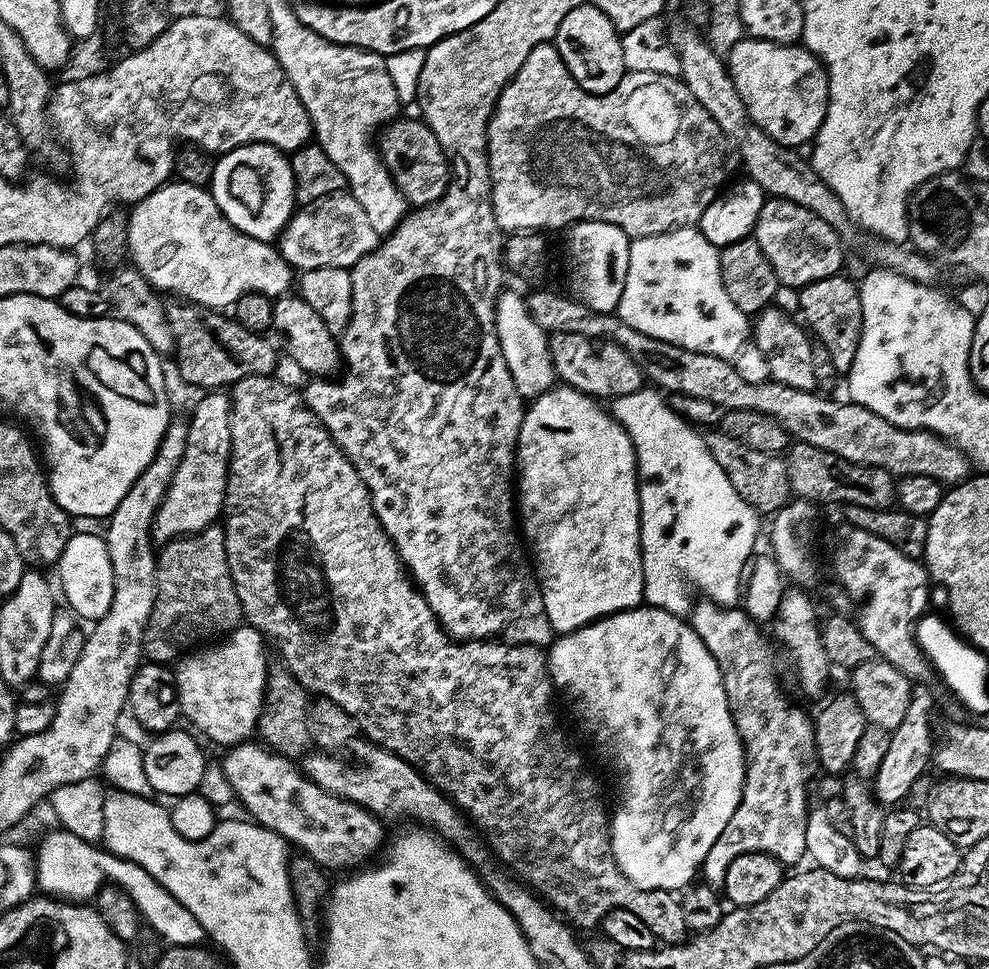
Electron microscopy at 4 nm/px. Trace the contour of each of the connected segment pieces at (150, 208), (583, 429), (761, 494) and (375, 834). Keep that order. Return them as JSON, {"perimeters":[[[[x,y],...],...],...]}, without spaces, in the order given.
{"perimeters":[[[[169,182],[164,187],[154,190],[146,198],[142,198],[136,204],[131,205],[128,213],[129,222],[129,242],[128,242],[128,256],[131,263],[145,276],[156,289],[157,293],[165,294],[164,292],[173,292],[173,297],[179,298],[181,301],[190,304],[199,304],[205,310],[224,310],[235,305],[236,299],[247,292],[260,292],[264,296],[271,296],[273,298],[283,296],[289,291],[288,288],[293,287],[294,284],[294,269],[292,265],[283,260],[279,251],[269,241],[259,240],[258,238],[250,238],[246,234],[242,234],[236,227],[222,214],[222,210],[218,210],[218,206],[214,202],[211,191],[208,188],[199,188],[193,184],[186,184],[183,182]]],[[[553,386],[549,392],[544,392],[525,407],[524,421],[516,443],[518,520],[522,525],[523,535],[530,545],[530,552],[534,557],[534,571],[540,582],[542,602],[546,606],[546,614],[550,618],[553,633],[556,634],[573,632],[582,626],[593,624],[604,616],[612,616],[615,612],[625,612],[628,608],[637,607],[643,601],[640,599],[644,596],[646,573],[640,553],[640,477],[636,475],[634,446],[626,430],[613,418],[611,411],[607,407],[599,408],[596,404],[599,403],[593,397],[586,395],[585,392],[579,392],[577,388]]],[[[719,430],[705,431],[703,437],[714,462],[718,462],[726,478],[730,478],[730,486],[734,486],[734,490],[738,490],[738,494],[742,494],[744,501],[755,508],[757,513],[775,514],[788,503],[793,491],[788,477],[788,461],[783,455],[750,450],[750,446],[730,438]]],[[[252,743],[229,747],[223,753],[222,765],[235,799],[244,803],[245,810],[249,812],[247,815],[255,823],[281,836],[293,849],[301,848],[307,859],[324,870],[359,869],[373,859],[371,856],[376,851],[379,853],[385,847],[385,825],[379,816],[368,808],[322,790],[297,765],[295,768],[289,757],[273,752],[263,743]]]]}

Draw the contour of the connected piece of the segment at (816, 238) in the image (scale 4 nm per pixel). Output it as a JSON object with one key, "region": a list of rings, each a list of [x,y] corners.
{"region":[[[765,199],[758,214],[754,238],[761,252],[769,259],[779,283],[789,284],[799,290],[818,278],[830,278],[841,271],[844,264],[844,248],[840,245],[841,233],[837,232],[818,214],[806,210],[789,200]]]}

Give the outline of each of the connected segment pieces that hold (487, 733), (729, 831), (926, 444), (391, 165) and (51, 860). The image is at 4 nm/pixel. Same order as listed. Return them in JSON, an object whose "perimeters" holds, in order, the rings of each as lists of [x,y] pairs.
{"perimeters":[[[[275,375],[251,376],[250,378],[242,378],[237,384],[231,385],[230,388],[230,399],[232,401],[232,413],[230,414],[232,457],[228,459],[228,481],[226,482],[226,490],[224,491],[222,527],[224,529],[224,541],[226,542],[226,558],[228,559],[230,574],[232,575],[234,586],[236,587],[236,593],[240,599],[240,610],[243,619],[247,621],[249,625],[255,627],[257,631],[263,633],[268,640],[272,639],[273,642],[276,643],[276,648],[280,651],[281,656],[279,656],[279,659],[282,661],[284,667],[290,670],[290,674],[294,674],[294,678],[298,678],[298,682],[307,692],[309,692],[313,697],[323,698],[330,702],[334,702],[338,706],[342,706],[342,710],[346,710],[346,714],[350,714],[352,719],[356,721],[359,731],[363,733],[363,735],[365,732],[365,734],[372,739],[371,743],[373,745],[382,747],[388,752],[394,753],[395,756],[401,756],[402,759],[408,761],[408,763],[416,765],[416,767],[424,773],[424,777],[426,777],[426,779],[428,779],[428,781],[430,781],[439,792],[444,793],[444,795],[456,805],[460,812],[462,812],[477,829],[480,827],[481,830],[484,831],[485,837],[483,836],[483,839],[486,841],[487,847],[494,853],[495,859],[497,856],[497,858],[501,860],[501,862],[499,861],[501,865],[509,864],[509,866],[504,866],[511,869],[511,871],[515,873],[515,875],[519,877],[527,887],[531,888],[533,892],[543,897],[543,899],[547,901],[547,903],[551,905],[551,907],[555,909],[561,917],[566,918],[569,925],[575,926],[577,929],[595,929],[597,925],[599,925],[603,916],[610,914],[610,910],[618,910],[621,908],[622,910],[631,910],[637,918],[642,918],[642,922],[646,922],[646,926],[650,926],[650,930],[654,935],[656,935],[657,941],[683,941],[686,933],[689,931],[689,927],[686,922],[686,918],[682,914],[682,906],[680,905],[679,899],[670,892],[663,892],[662,890],[646,890],[645,888],[634,886],[634,882],[630,882],[630,878],[626,878],[626,874],[622,874],[622,870],[614,858],[614,854],[612,853],[612,829],[610,827],[609,805],[604,805],[604,796],[600,793],[600,784],[594,777],[592,777],[592,772],[588,769],[588,764],[584,761],[583,754],[580,753],[566,737],[564,737],[564,732],[558,725],[556,725],[556,716],[552,713],[551,700],[552,692],[554,696],[554,685],[552,683],[552,677],[548,674],[548,658],[545,649],[535,644],[510,644],[507,642],[497,642],[495,639],[466,640],[461,642],[449,636],[448,633],[444,631],[440,621],[436,619],[434,610],[430,610],[430,606],[426,602],[426,598],[420,593],[420,590],[416,587],[412,577],[408,575],[404,565],[401,564],[400,556],[397,554],[394,545],[392,545],[392,539],[385,534],[384,527],[382,527],[378,522],[378,518],[372,510],[372,499],[366,490],[366,486],[362,482],[362,478],[358,474],[358,470],[354,470],[354,466],[346,458],[344,451],[340,449],[334,441],[332,441],[332,436],[324,429],[324,427],[322,427],[318,417],[306,407],[301,393],[297,391],[297,389],[295,392],[290,385],[283,384],[282,381],[276,379],[277,377]]],[[[704,598],[693,607],[690,613],[692,629],[702,638],[706,650],[718,662],[718,670],[722,674],[722,682],[726,690],[726,698],[730,706],[730,714],[734,726],[740,735],[744,747],[744,785],[742,798],[738,802],[738,810],[726,822],[723,839],[714,842],[711,863],[723,866],[728,863],[729,853],[720,852],[726,846],[738,852],[765,852],[779,860],[785,866],[796,864],[806,856],[806,822],[810,811],[808,804],[808,760],[814,756],[814,734],[812,720],[800,708],[795,708],[784,697],[780,689],[780,680],[776,677],[776,664],[772,661],[772,648],[764,637],[764,632],[757,621],[751,620],[748,613],[740,606],[721,606]]],[[[540,288],[537,292],[527,293],[530,314],[544,332],[552,336],[582,334],[591,340],[613,340],[622,346],[622,350],[626,350],[626,354],[630,354],[630,358],[634,358],[636,365],[644,372],[645,381],[665,393],[706,398],[706,402],[714,402],[725,410],[758,410],[777,420],[789,437],[799,443],[818,446],[818,450],[830,450],[830,454],[838,454],[838,458],[846,458],[846,462],[881,468],[897,478],[926,474],[926,478],[934,478],[939,484],[951,486],[967,480],[970,475],[969,457],[964,449],[957,448],[943,436],[925,432],[922,428],[899,428],[866,406],[843,399],[830,400],[834,398],[815,391],[794,390],[771,378],[762,382],[746,382],[731,360],[650,338],[650,334],[634,330],[634,326],[630,326],[619,314],[590,310],[590,306],[575,296],[561,292],[547,292]]],[[[397,118],[393,120],[383,129],[378,140],[378,147],[380,157],[390,170],[398,190],[404,195],[404,200],[413,209],[418,209],[438,202],[438,198],[442,198],[450,179],[450,173],[448,159],[442,146],[438,146],[438,138],[434,138],[434,134],[428,129],[423,119],[415,119]]],[[[63,830],[48,832],[40,840],[40,845],[34,848],[36,862],[36,888],[43,895],[55,896],[62,900],[73,902],[88,902],[96,895],[96,891],[105,884],[117,884],[130,898],[134,898],[134,906],[140,911],[140,919],[148,924],[161,936],[168,946],[190,946],[195,948],[205,943],[206,937],[198,918],[174,898],[158,883],[142,866],[138,866],[129,860],[123,860],[121,856],[115,856],[113,852],[97,846],[93,841],[83,840],[74,834]]]]}

